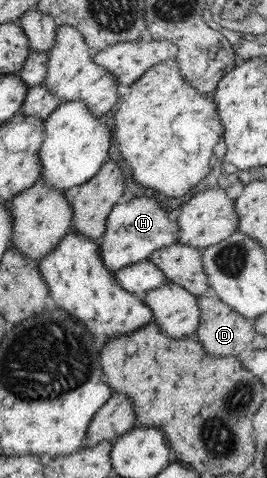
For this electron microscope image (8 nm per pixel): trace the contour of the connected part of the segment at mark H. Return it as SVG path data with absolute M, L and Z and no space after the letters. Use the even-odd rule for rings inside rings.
M145 195L133 197L125 203L116 203L108 213L104 233L98 239L99 259L105 269L114 273L133 263L147 260L156 249L174 244L178 233L176 217L180 208L177 206L169 211L161 207L159 201Z

